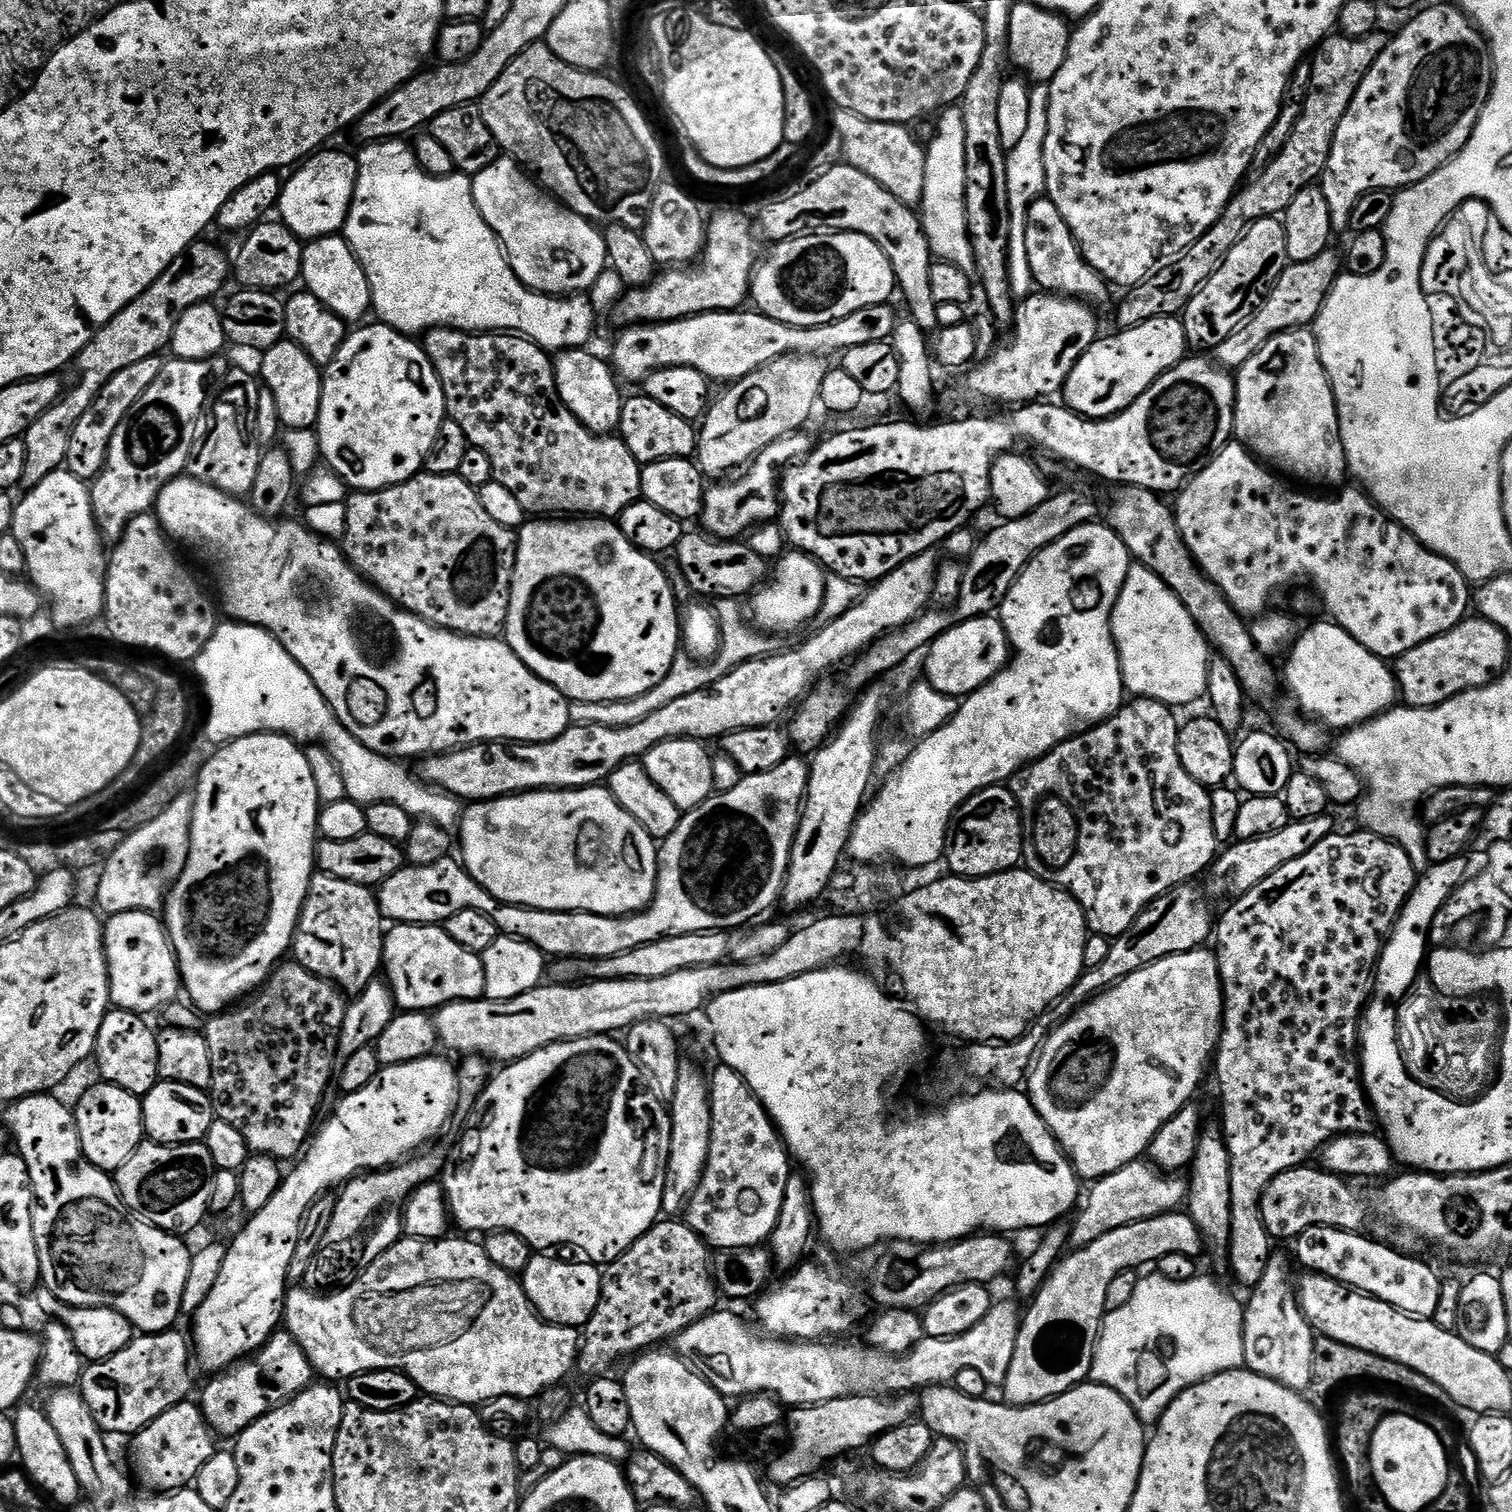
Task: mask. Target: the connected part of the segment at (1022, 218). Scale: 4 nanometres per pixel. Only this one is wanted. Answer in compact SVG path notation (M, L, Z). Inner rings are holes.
M1036 86L1031 89L1030 126L1026 126L1026 135L1022 142L1007 153L1008 157L1008 193L1010 194L1009 210L1012 214L1011 247L1008 250L1008 273L1012 275L1012 291L1017 297L1023 298L1033 291L1032 271L1026 258L1026 238L1024 227L1028 217L1028 207L1045 195L1044 179L1044 143L1048 129L1048 89Z

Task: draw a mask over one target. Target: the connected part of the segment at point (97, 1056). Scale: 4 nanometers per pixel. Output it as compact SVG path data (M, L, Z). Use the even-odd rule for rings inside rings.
M113 1007L102 1018L94 1053L94 1061L100 1067L99 1079L103 1083L113 1084L141 1098L160 1080L157 1033L154 1028L152 1032L144 1020L147 1019L141 1013Z

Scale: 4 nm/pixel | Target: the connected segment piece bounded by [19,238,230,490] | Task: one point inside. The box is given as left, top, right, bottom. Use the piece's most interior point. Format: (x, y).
(143, 328)

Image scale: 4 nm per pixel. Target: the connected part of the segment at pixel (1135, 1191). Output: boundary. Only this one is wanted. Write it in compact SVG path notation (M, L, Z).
M1143 1159L1122 1166L1122 1170L1114 1170L1114 1174L1106 1174L1089 1187L1092 1188L1089 1192L1087 1189L1086 1199L1083 1201L1084 1209L1082 1204L1075 1213L1076 1221L1071 1221L1071 1247L1088 1248L1090 1242L1098 1242L1102 1234L1110 1234L1110 1230L1118 1226L1177 1211L1189 1195L1189 1185L1185 1181L1183 1184L1180 1179L1179 1175L1165 1174Z

